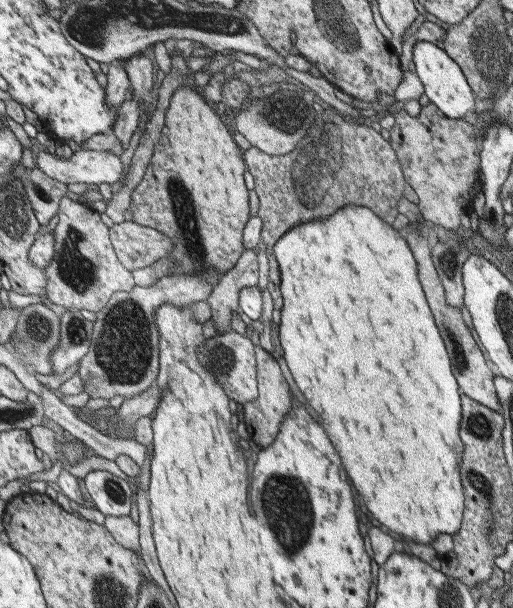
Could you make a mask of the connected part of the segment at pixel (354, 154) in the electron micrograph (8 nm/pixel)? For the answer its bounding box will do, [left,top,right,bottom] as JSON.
[243,109,406,256]

